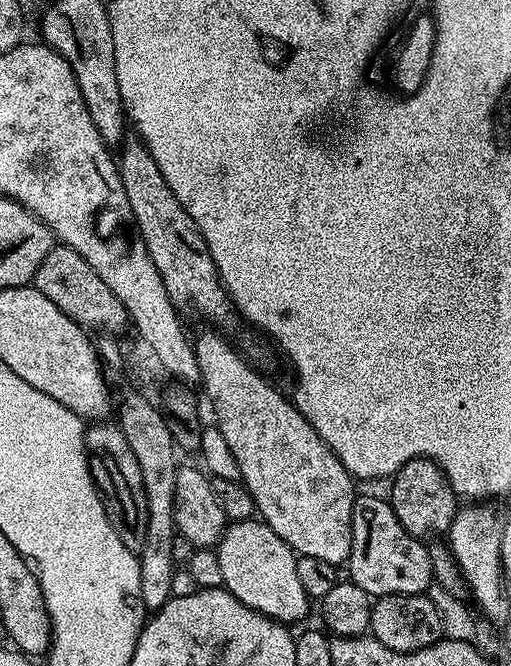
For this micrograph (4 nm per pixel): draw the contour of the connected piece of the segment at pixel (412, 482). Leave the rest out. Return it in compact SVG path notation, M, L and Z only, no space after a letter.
M419 456L406 462L406 466L402 466L396 475L391 477L390 484L392 484L390 503L394 514L411 536L440 538L447 533L448 527L452 525L456 517L458 501L446 474L433 460Z

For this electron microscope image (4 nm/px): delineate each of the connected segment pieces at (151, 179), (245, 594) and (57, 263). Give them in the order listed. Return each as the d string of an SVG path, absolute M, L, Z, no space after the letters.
M125 139L118 148L118 167L122 190L126 190L126 202L130 202L133 225L150 258L154 258L154 266L158 266L162 282L166 282L166 294L170 294L170 302L180 310L189 304L198 315L216 324L222 323L228 315L233 315L233 302L224 289L214 258L194 218L186 214L182 202L174 198L174 190L166 186L166 178L162 178L162 170L158 170L154 154L150 154L143 140Z
M253 518L231 521L214 551L218 554L218 563L222 565L224 587L234 594L234 598L238 598L238 602L285 626L292 626L295 620L307 614L310 601L298 579L297 555L263 520Z
M52 247L50 254L42 258L42 266L38 266L34 286L46 294L46 298L50 298L50 302L54 302L62 314L85 330L101 328L99 331L104 334L120 334L124 327L129 327L128 312L124 304L118 302L114 290L110 290L110 286L106 286L106 282L102 282L102 278L98 278L96 271L86 262L86 258L72 248Z

